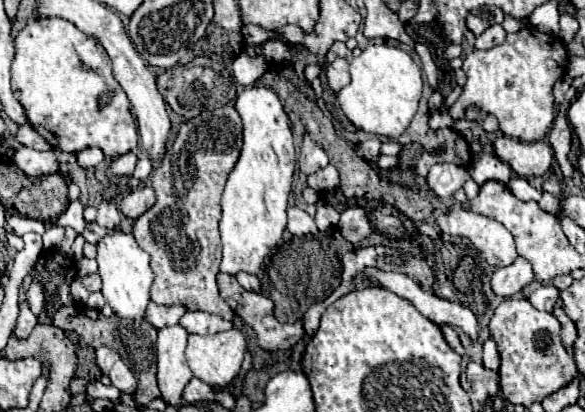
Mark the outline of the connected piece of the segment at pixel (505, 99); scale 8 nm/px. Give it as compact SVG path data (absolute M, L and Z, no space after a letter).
M525 27L487 51L475 49L463 59L467 83L457 103L449 109L453 119L463 119L465 107L475 105L499 119L499 129L521 141L539 141L553 125L553 85L567 67L565 43L555 35L545 35L535 27Z

